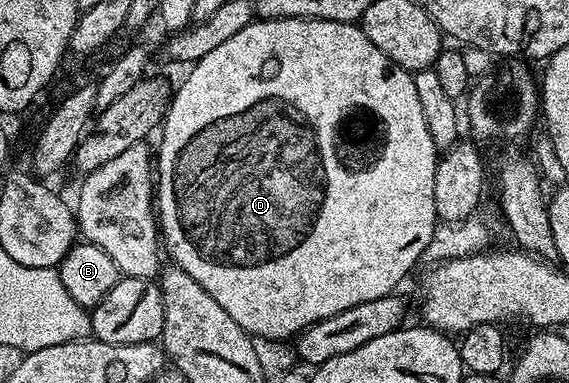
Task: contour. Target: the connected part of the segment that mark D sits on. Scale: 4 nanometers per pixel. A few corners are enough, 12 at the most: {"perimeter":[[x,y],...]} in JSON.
{"perimeter":[[252,21],[174,88],[157,224],[248,335],[437,226],[414,74]]}

